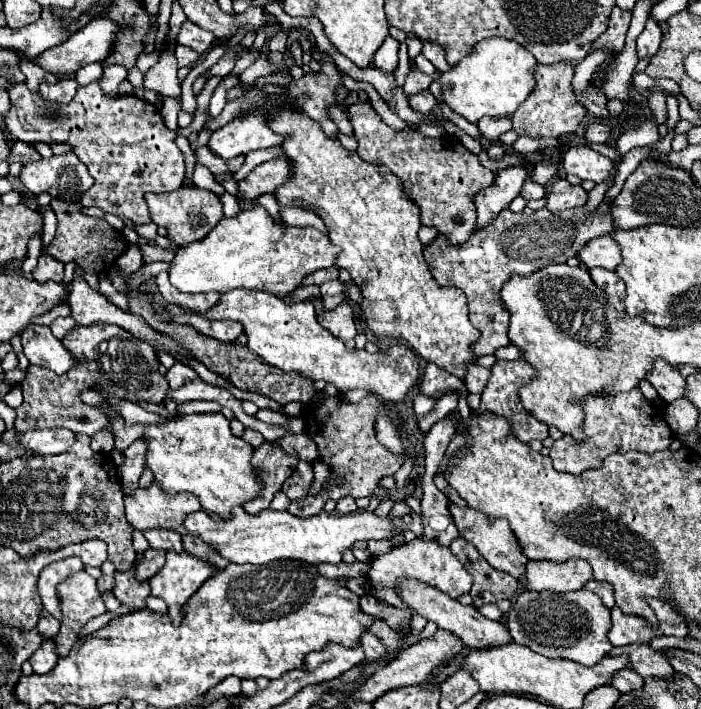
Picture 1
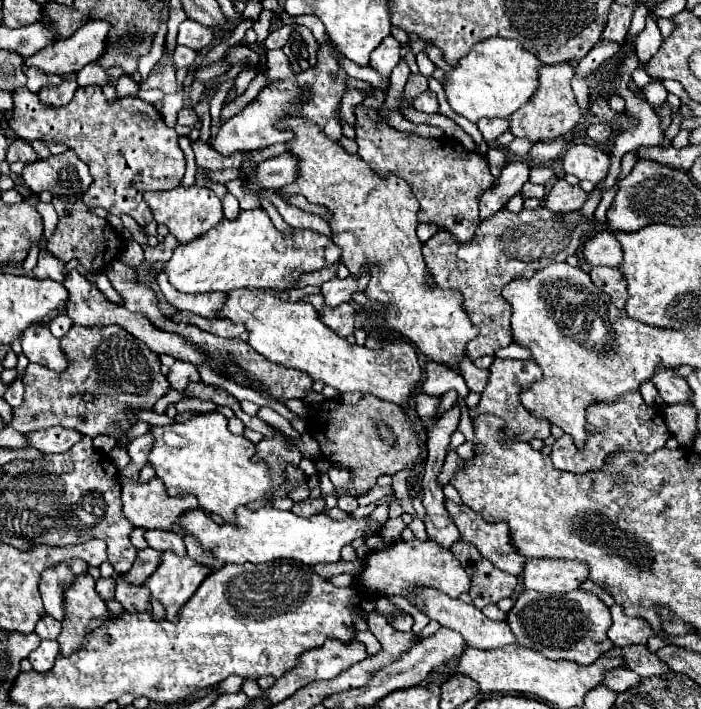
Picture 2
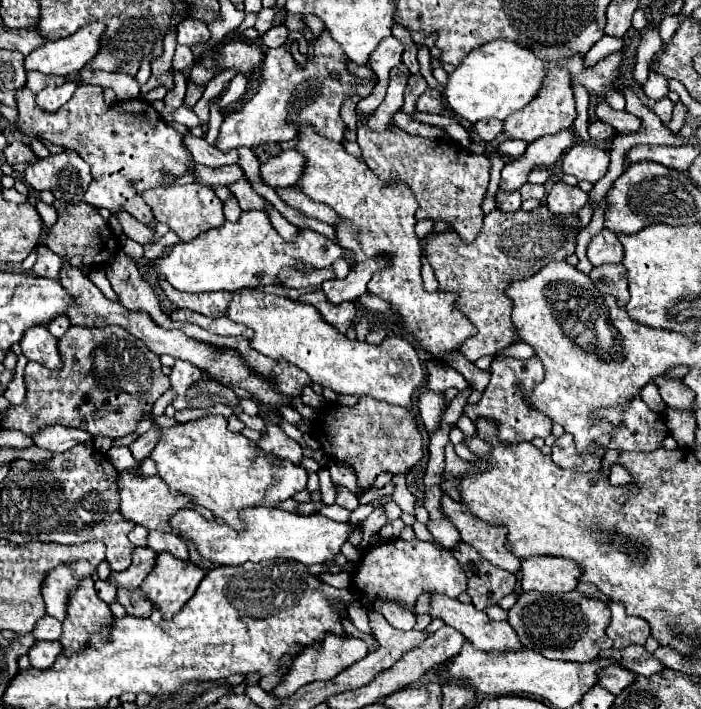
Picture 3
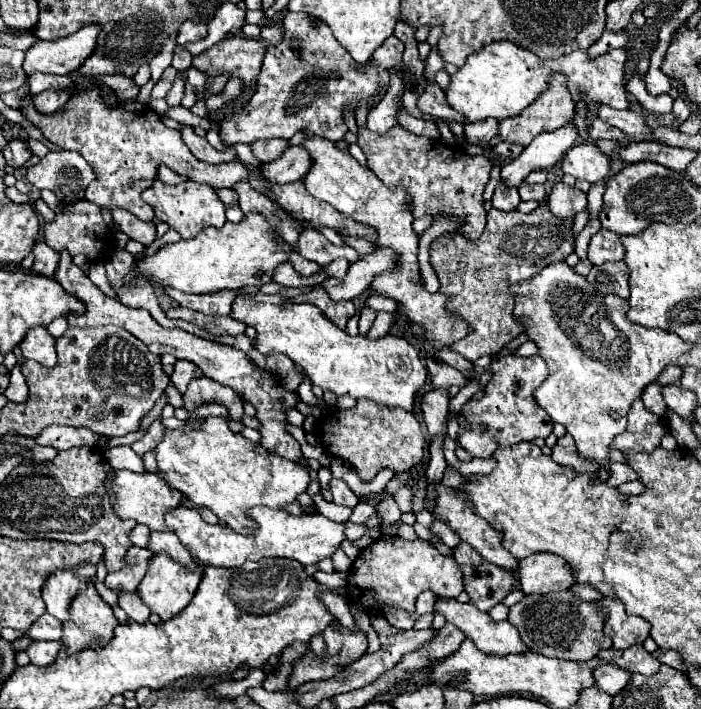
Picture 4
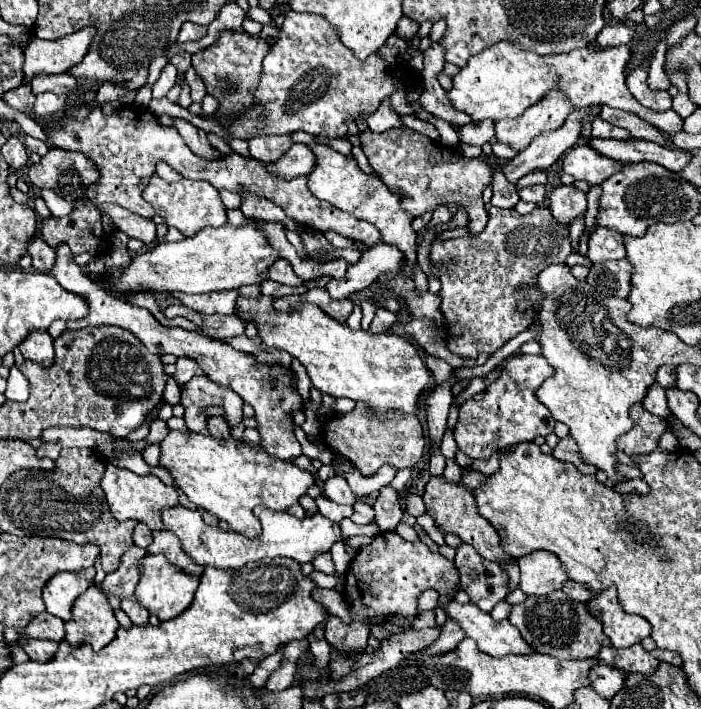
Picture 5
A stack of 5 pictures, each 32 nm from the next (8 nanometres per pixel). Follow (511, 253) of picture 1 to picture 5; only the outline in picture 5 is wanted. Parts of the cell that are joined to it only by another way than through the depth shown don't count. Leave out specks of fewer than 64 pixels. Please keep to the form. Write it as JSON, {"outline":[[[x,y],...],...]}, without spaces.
{"outline":[[[492,206],[484,232],[434,242],[430,248],[432,262],[444,262],[448,268],[448,272],[440,270],[442,312],[448,328],[452,328],[452,340],[448,340],[446,348],[458,356],[476,358],[480,352],[490,354],[498,350],[504,342],[526,330],[532,324],[535,309],[520,312],[518,303],[523,298],[536,307],[542,299],[536,287],[538,274],[548,264],[566,262],[570,252],[566,226],[556,224],[544,206],[538,206],[526,216],[520,216],[516,210]]]}

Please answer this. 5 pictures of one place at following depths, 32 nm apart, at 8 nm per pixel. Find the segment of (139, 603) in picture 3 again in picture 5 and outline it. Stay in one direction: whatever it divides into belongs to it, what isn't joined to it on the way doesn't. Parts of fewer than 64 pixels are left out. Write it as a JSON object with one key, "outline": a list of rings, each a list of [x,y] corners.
{"outline":[[[134,596],[122,598],[122,610],[128,614],[128,618],[136,624],[136,626],[146,626],[148,624],[148,610],[142,608]]]}

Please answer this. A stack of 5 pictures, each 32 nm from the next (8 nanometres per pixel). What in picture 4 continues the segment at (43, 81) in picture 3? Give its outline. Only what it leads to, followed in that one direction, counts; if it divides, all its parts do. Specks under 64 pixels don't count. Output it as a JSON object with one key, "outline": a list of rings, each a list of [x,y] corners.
{"outline":[[[36,72],[36,74],[32,74],[28,78],[28,88],[30,88],[30,92],[34,96],[44,92],[44,90],[48,90],[48,88],[60,90],[60,88],[70,88],[70,86],[74,86],[74,82],[66,74],[64,76],[54,76],[54,74],[40,74],[40,72]]]}

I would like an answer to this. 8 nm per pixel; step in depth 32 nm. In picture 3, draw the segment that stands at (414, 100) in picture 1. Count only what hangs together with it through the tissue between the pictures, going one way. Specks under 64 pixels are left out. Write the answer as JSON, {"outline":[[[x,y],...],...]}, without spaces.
{"outline":[[[426,88],[426,92],[418,98],[416,102],[418,112],[428,112],[428,114],[444,114],[448,118],[460,118],[456,112],[452,112],[448,106],[444,106],[444,96],[436,88]]]}

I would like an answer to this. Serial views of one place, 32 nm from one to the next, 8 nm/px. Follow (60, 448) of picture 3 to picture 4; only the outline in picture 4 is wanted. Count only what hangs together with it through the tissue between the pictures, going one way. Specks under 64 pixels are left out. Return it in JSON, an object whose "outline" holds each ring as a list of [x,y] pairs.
{"outline":[[[50,426],[40,432],[36,442],[40,446],[54,446],[56,450],[66,450],[72,446],[98,446],[104,436],[96,436],[96,432],[88,432],[88,428],[72,428],[72,426]]]}

